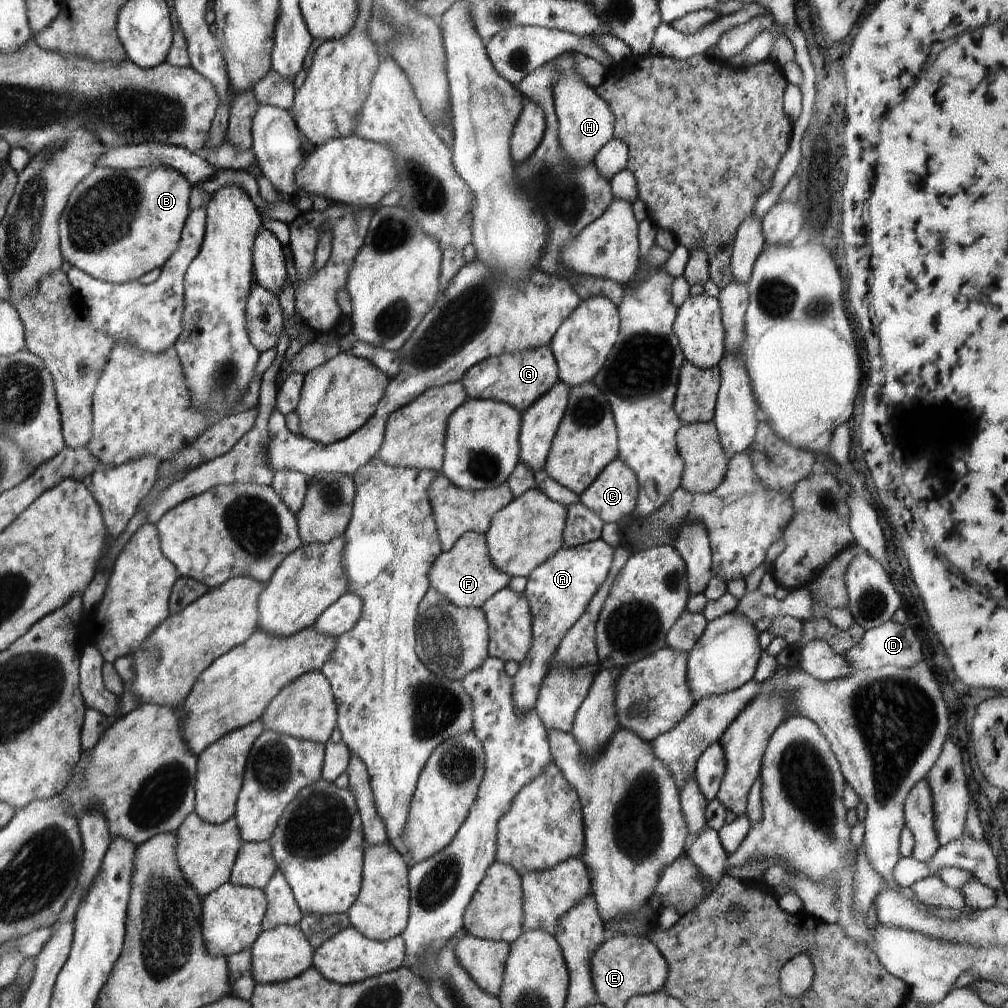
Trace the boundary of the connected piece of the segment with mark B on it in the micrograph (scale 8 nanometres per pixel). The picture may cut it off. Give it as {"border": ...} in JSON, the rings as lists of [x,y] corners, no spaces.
{"border":[[[96,167],[76,186],[60,218],[59,245],[63,259],[72,268],[105,282],[121,284],[136,281],[150,270],[164,266],[179,249],[184,226],[190,217],[190,199],[190,181],[174,167]]]}

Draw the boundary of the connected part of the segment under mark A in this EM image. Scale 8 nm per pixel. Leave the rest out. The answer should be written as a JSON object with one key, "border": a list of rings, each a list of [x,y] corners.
{"border":[[[602,538],[578,546],[560,546],[556,554],[536,567],[527,578],[524,596],[530,608],[532,644],[518,663],[518,672],[512,678],[512,702],[516,710],[535,710],[540,686],[553,663],[552,657],[558,650],[562,638],[584,614],[588,602],[606,580],[610,571],[614,548]]]}

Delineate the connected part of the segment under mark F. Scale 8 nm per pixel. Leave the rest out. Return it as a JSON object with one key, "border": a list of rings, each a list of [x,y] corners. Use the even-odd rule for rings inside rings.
{"border":[[[476,532],[462,534],[455,546],[448,552],[442,552],[428,570],[430,588],[448,598],[456,608],[481,608],[494,594],[507,588],[510,576],[496,570],[488,558],[485,536]]]}

